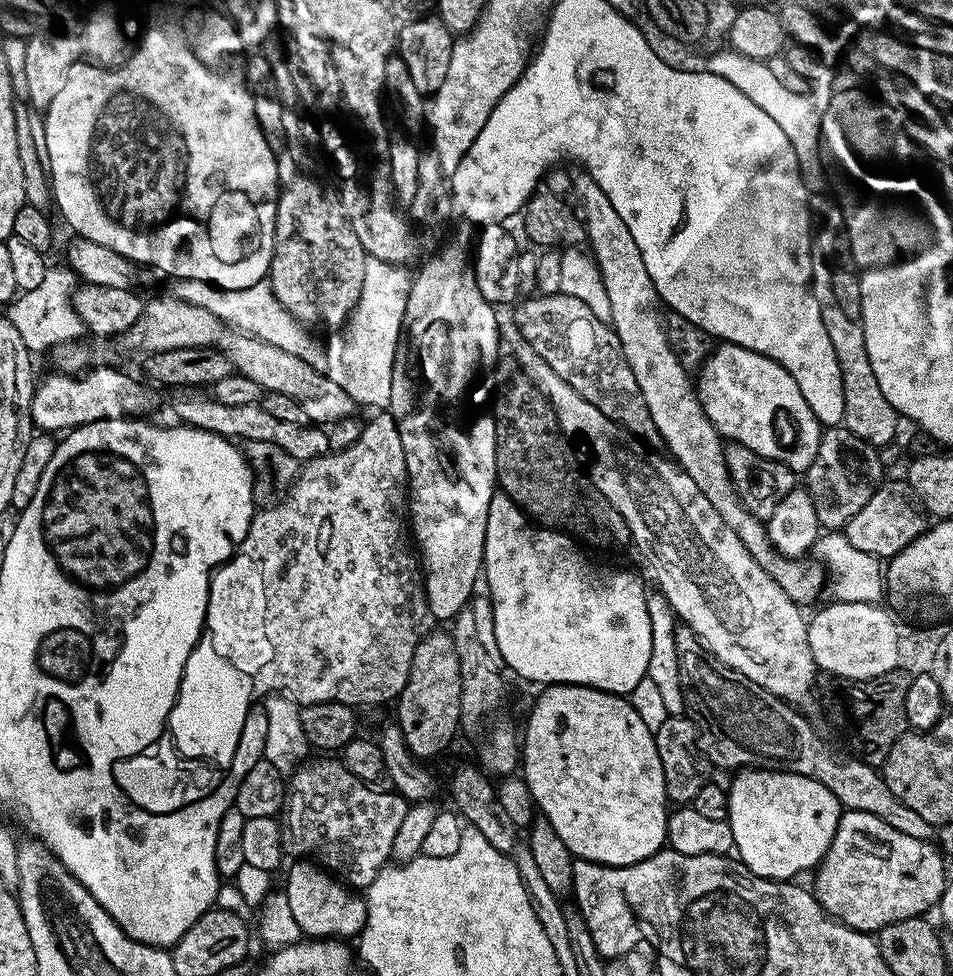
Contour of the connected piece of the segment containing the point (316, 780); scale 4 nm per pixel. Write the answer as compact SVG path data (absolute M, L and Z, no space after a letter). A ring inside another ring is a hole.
M309 758L291 773L286 784L286 832L290 844L298 853L311 858L332 876L339 878L345 885L356 890L367 890L378 878L381 868L389 863L388 855L393 855L398 838L398 829L402 827L402 818L406 818L410 807L395 790L381 790L379 787L363 784L343 762L336 758Z

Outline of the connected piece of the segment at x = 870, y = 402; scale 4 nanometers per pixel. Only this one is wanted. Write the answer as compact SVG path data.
M817 255L812 257L812 293L822 310L822 326L826 326L826 334L830 334L830 343L834 345L834 354L838 358L838 370L842 370L842 398L844 399L843 427L849 428L858 438L867 444L873 444L877 450L884 447L896 436L902 425L899 412L886 402L886 394L878 386L878 378L874 378L874 369L870 367L870 354L866 354L866 334L859 320L848 317L838 306L838 298L834 298L834 286L830 286L830 270L826 262Z

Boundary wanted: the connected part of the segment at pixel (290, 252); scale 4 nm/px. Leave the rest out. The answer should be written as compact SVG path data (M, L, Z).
M292 180L286 188L287 184L276 202L276 241L266 279L272 285L274 298L278 298L284 309L305 328L316 330L319 324L325 324L328 328L336 328L332 330L343 329L362 294L366 262L370 257L362 242L358 242L358 234L354 234L346 210L333 193L331 196L322 185L312 180Z

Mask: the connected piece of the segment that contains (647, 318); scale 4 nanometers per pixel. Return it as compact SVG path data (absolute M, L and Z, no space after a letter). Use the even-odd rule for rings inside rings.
M580 170L573 175L572 181L576 191L575 201L582 213L584 228L588 232L586 242L589 247L592 246L590 254L600 267L600 277L606 286L606 298L610 298L612 329L618 334L618 342L622 342L622 354L626 354L626 362L630 362L630 370L634 370L634 379L638 381L638 390L642 390L642 398L646 398L646 407L650 410L650 418L654 418L654 426L660 434L660 440L668 446L669 450L667 449L667 451L675 463L679 464L686 474L690 474L690 478L694 478L698 490L702 490L702 494L706 494L706 498L710 498L714 510L718 510L718 514L722 514L722 522L726 522L726 526L730 526L730 530L734 530L738 534L738 538L742 538L742 546L746 546L746 550L750 550L750 554L763 566L766 574L770 574L770 578L774 578L774 582L778 582L778 586L782 586L784 593L794 603L807 606L811 600L819 598L820 591L824 588L824 580L826 584L825 569L819 563L813 562L811 564L808 558L792 559L788 556L781 556L770 545L768 529L762 523L761 517L755 516L753 512L744 507L739 494L732 486L732 479L728 473L724 457L725 443L716 427L710 422L710 418L706 418L697 389L694 387L693 381L692 384L688 381L689 369L682 366L682 362L670 346L666 316L665 313L660 313L662 301L650 274L646 271L646 262L642 262L642 254L634 243L634 237L630 235L626 222L622 222L618 210L614 210L610 198L606 198L606 194L602 194L602 186L598 186L598 182L594 182L594 178L590 178L587 172Z

